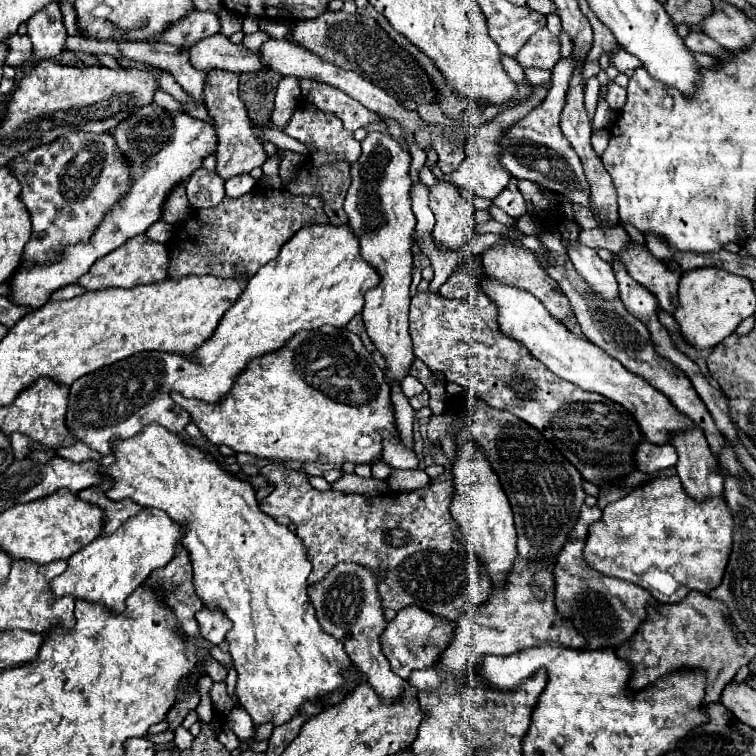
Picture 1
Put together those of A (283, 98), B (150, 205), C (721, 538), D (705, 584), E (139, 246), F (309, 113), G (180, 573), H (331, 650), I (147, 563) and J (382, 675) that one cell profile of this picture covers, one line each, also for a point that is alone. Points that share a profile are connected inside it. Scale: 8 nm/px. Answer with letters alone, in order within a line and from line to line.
A
B
C D
E
F
G
H
I
J

